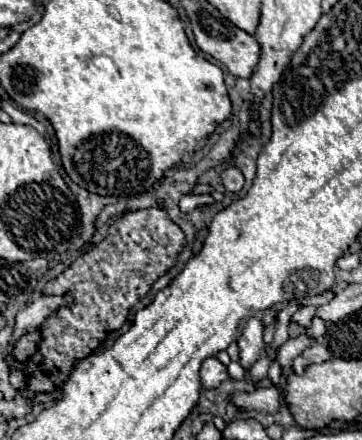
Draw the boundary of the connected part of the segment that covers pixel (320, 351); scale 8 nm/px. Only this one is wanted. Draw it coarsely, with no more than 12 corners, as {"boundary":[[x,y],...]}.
{"boundary":[[314,344],[294,360],[294,372],[302,374],[314,362],[326,362],[326,346]]}

